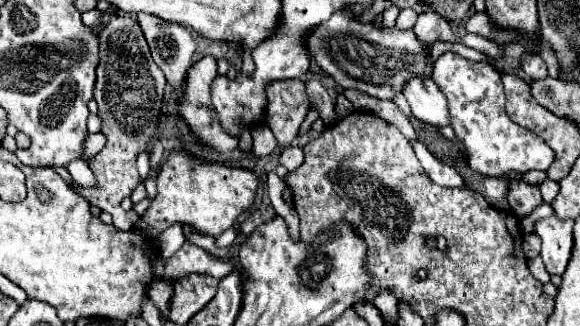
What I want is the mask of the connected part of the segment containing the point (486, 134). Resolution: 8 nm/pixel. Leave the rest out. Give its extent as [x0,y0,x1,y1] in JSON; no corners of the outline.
[432,53,554,177]

